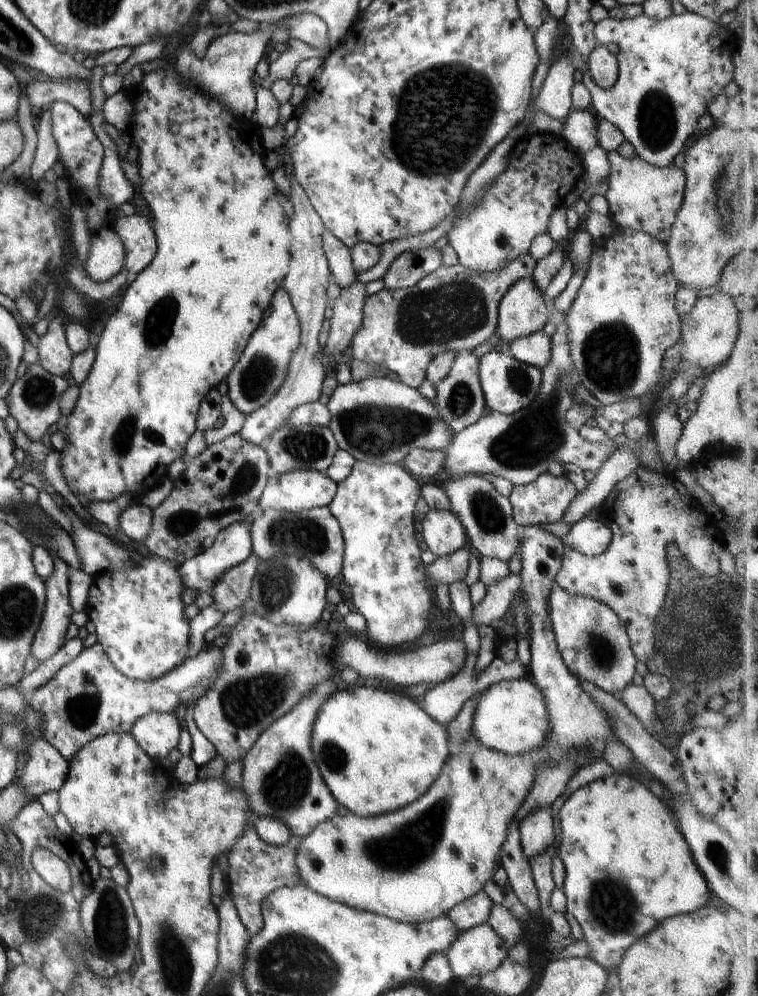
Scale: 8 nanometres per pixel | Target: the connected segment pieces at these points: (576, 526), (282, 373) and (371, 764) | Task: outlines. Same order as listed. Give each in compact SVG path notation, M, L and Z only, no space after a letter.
M586 518L574 523L569 532L560 539L564 545L583 555L597 557L606 552L612 537L608 524L600 519Z
M282 286L273 294L270 308L270 316L263 318L260 326L252 333L244 352L226 378L229 387L228 398L245 415L266 406L280 390L288 376L291 358L301 345L300 323L289 294Z
M363 681L345 689L339 687L320 705L312 727L311 747L332 796L361 817L385 815L418 800L434 784L450 756L447 725L432 720L410 696Z

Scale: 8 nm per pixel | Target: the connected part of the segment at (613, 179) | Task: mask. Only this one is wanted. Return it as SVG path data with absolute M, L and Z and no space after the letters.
M611 152L607 153L607 157L611 171L607 178L608 190L605 197L613 221L622 227L647 232L666 243L685 191L685 174L680 162L658 168L638 156L625 159L617 152Z

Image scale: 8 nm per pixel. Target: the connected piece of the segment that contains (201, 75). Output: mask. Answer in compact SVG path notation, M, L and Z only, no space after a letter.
M259 23L259 30L253 34L244 34L234 30L215 36L207 48L203 58L198 58L188 46L180 52L174 66L191 85L206 91L211 97L218 99L233 115L251 120L256 108L256 91L254 79L255 68L269 48L270 37L276 25Z

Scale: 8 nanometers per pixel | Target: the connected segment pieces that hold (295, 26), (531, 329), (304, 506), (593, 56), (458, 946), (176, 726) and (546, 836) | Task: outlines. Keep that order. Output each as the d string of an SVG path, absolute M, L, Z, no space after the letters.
M312 13L293 15L280 22L288 24L290 37L297 38L307 45L328 46L328 29L326 23Z
M531 276L525 277L513 283L502 297L500 304L497 306L497 327L496 334L502 344L509 344L513 340L525 337L543 330L548 322L548 310L544 304L544 298L547 294L542 294Z
M293 470L271 476L260 497L262 511L278 509L289 513L327 507L337 493L335 483L325 472Z
M598 44L589 54L587 64L591 78L600 88L609 89L616 84L619 73L617 57L606 46Z
M486 923L458 934L445 955L455 976L463 980L494 972L509 957L508 951L506 942Z
M150 713L139 718L129 733L148 756L159 762L177 748L182 731L183 723L175 713Z
M551 806L532 811L532 814L519 824L521 849L528 860L553 846L555 840L553 826Z

